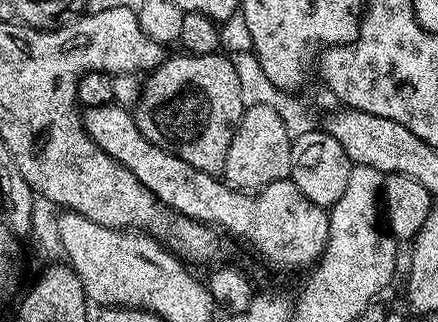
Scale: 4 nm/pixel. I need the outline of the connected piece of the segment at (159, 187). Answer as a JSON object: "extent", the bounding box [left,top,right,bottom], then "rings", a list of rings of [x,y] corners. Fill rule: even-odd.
{"extent":[82,102,329,268],"rings":[[[115,102],[84,108],[82,119],[88,137],[102,150],[106,150],[110,158],[126,166],[126,170],[130,170],[130,174],[134,174],[134,178],[138,178],[138,182],[142,182],[142,186],[146,186],[146,190],[154,193],[157,200],[161,200],[166,207],[173,208],[192,220],[201,220],[203,224],[213,225],[225,233],[228,231],[230,235],[245,240],[262,259],[269,260],[276,268],[304,268],[306,266],[308,268],[315,265],[322,257],[329,236],[329,211],[323,205],[310,202],[301,188],[290,178],[270,182],[266,187],[249,194],[247,191],[233,188],[219,175],[198,170],[190,166],[190,162],[150,142],[144,137],[142,130],[138,130],[135,115]]]}

